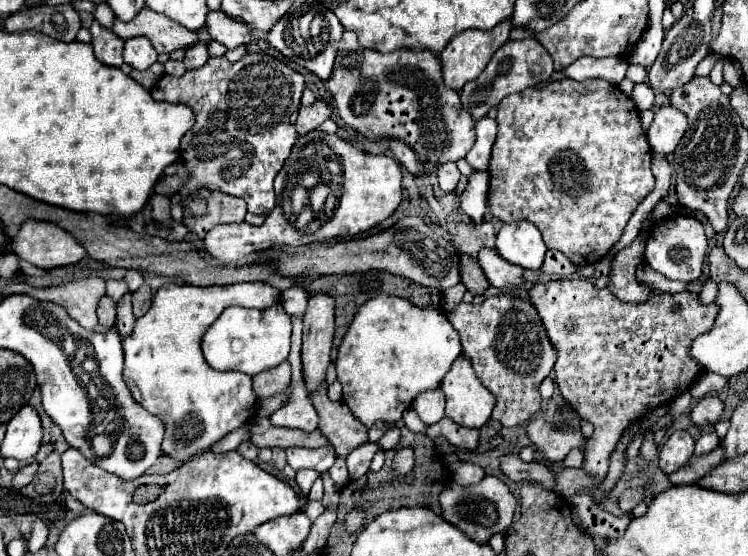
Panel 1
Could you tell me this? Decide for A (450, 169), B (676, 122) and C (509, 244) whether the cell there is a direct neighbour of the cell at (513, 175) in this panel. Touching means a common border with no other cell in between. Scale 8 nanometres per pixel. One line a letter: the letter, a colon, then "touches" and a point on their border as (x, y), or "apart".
A: apart
B: touches (648, 142)
C: touches (534, 226)

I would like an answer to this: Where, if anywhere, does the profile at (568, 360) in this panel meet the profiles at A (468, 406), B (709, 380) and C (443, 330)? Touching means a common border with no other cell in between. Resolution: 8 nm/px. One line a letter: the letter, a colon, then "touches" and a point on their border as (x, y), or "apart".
A: apart
B: touches (695, 380)
C: apart

